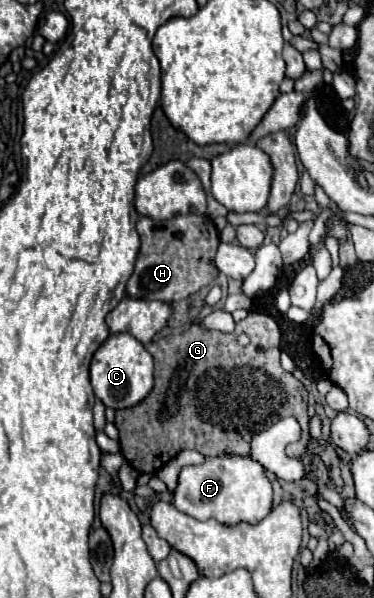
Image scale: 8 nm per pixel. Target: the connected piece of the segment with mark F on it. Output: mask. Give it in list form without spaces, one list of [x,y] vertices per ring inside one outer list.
[[[207,457],[203,465],[183,467],[175,487],[175,507],[199,521],[217,519],[225,525],[257,525],[271,511],[273,489],[265,469],[249,457]]]

